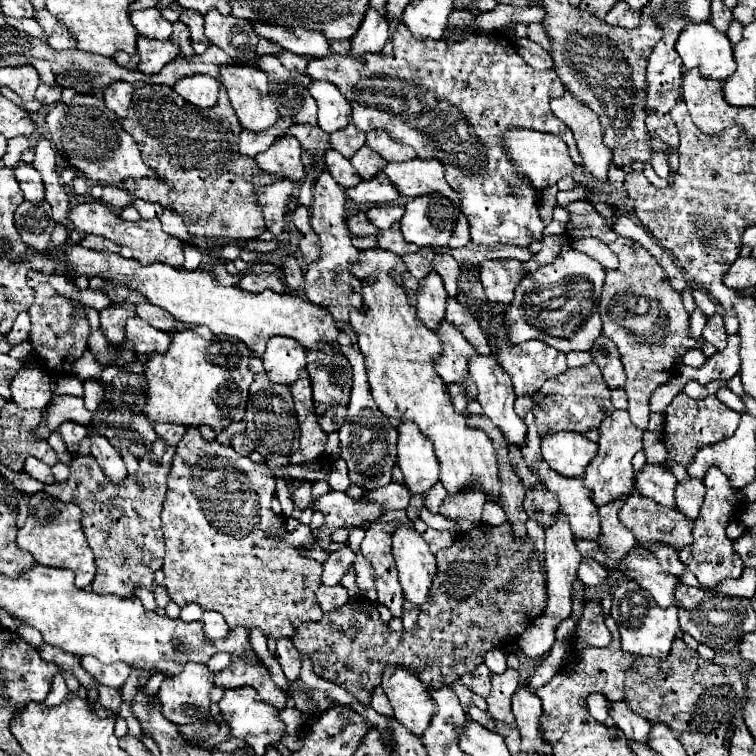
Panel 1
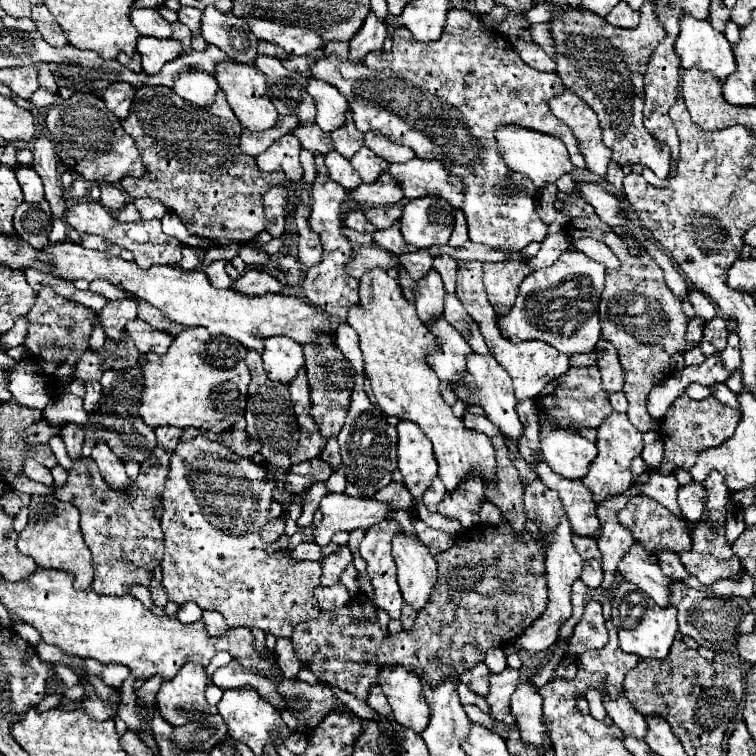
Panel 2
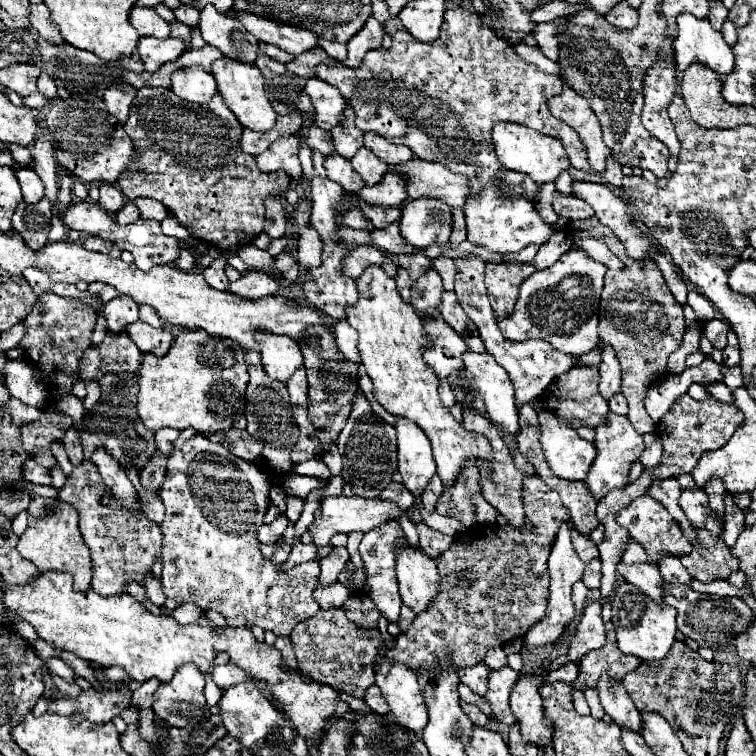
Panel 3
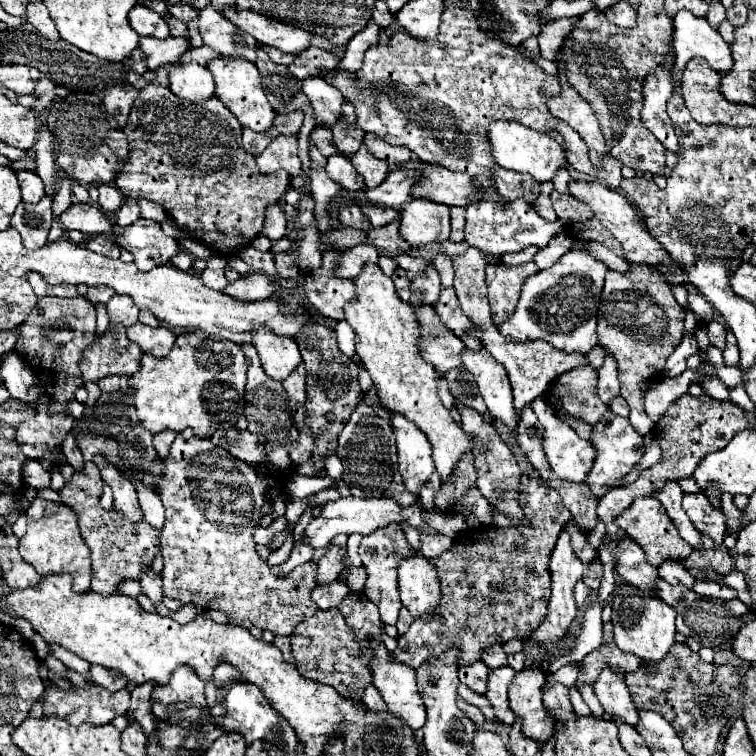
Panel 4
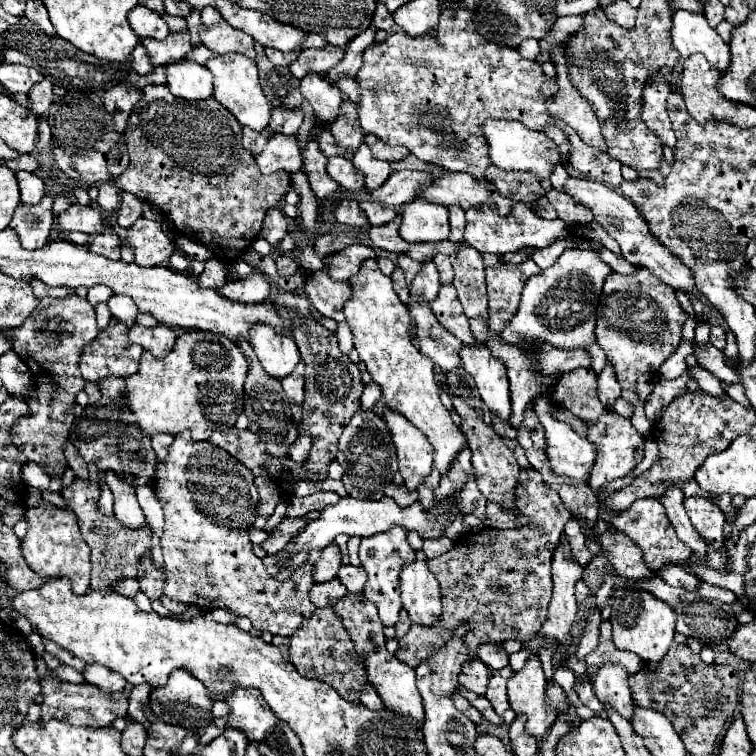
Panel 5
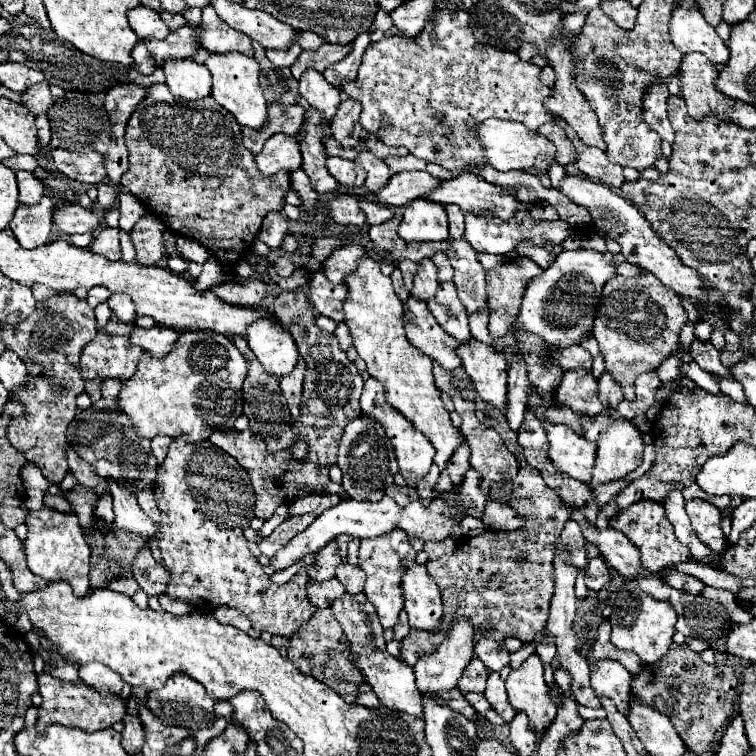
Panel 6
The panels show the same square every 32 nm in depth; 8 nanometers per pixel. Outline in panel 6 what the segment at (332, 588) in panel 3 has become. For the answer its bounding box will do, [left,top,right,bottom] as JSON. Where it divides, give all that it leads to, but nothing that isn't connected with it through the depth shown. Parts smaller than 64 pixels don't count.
[306,578,346,608]

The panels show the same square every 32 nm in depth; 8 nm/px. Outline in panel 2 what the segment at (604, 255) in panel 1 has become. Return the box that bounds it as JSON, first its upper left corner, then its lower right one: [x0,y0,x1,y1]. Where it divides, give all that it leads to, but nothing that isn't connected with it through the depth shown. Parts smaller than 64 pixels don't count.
[574,238,620,268]

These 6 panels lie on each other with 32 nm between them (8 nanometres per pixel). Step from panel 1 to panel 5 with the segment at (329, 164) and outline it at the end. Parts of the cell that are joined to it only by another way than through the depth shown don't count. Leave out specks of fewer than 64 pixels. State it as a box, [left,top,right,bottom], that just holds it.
[326,156,364,190]

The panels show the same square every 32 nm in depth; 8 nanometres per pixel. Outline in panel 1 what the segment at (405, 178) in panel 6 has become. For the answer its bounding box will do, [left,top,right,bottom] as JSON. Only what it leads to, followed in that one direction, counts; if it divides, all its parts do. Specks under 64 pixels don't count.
[346,172,400,204]

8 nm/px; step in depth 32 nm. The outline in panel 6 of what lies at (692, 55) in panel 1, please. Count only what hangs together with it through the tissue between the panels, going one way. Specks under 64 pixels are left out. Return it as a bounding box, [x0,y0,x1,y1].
[670,8,728,66]

